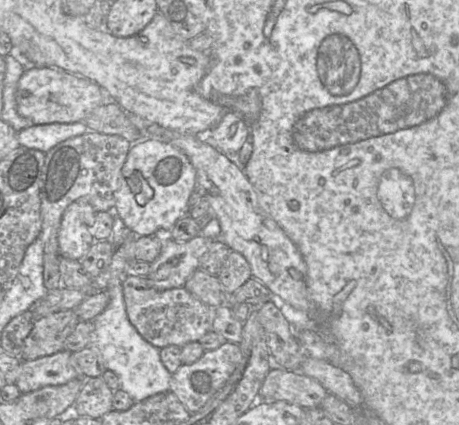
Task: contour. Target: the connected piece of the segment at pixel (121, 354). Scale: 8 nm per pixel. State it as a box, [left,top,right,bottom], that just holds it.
[88,272,172,402]

